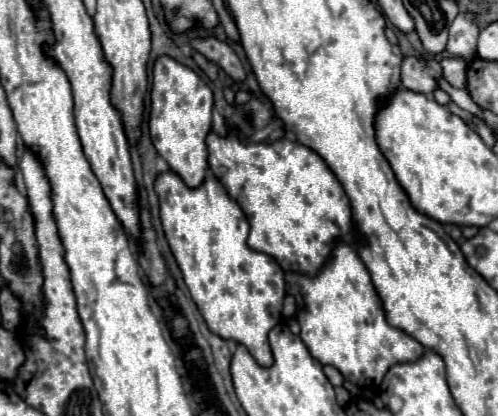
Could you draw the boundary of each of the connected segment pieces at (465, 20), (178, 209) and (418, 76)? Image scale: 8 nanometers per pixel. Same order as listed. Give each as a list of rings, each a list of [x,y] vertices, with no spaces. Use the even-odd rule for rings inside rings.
[[[474,12],[458,14],[456,20],[450,26],[450,36],[448,36],[446,50],[452,56],[470,62],[476,56],[478,34],[480,34],[480,28],[476,24],[476,14]]]
[[[168,170],[156,178],[154,190],[160,198],[160,218],[170,250],[208,328],[222,338],[244,344],[258,364],[270,366],[268,332],[280,322],[284,300],[280,264],[246,244],[248,220],[216,178],[206,178],[198,188],[188,188],[178,174]]]
[[[406,56],[402,62],[402,86],[414,92],[432,96],[438,90],[438,80],[442,78],[442,66],[436,58]]]

